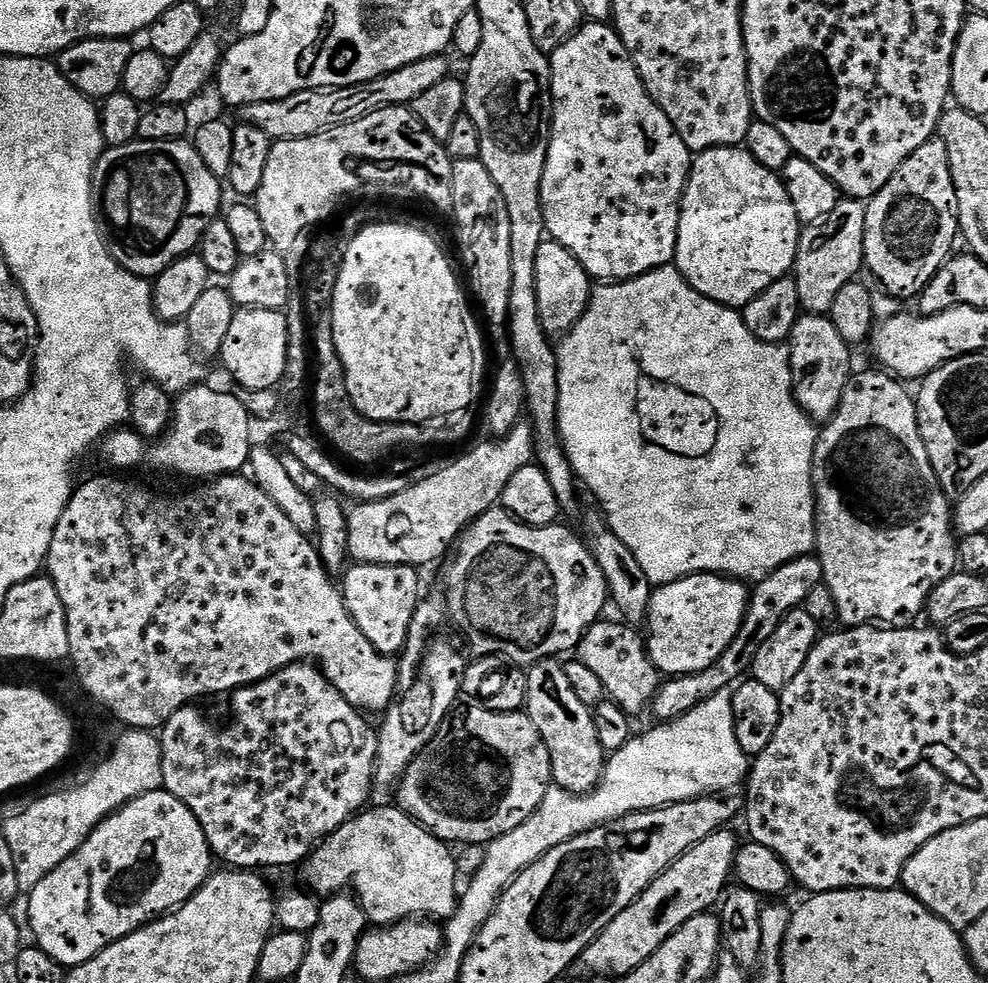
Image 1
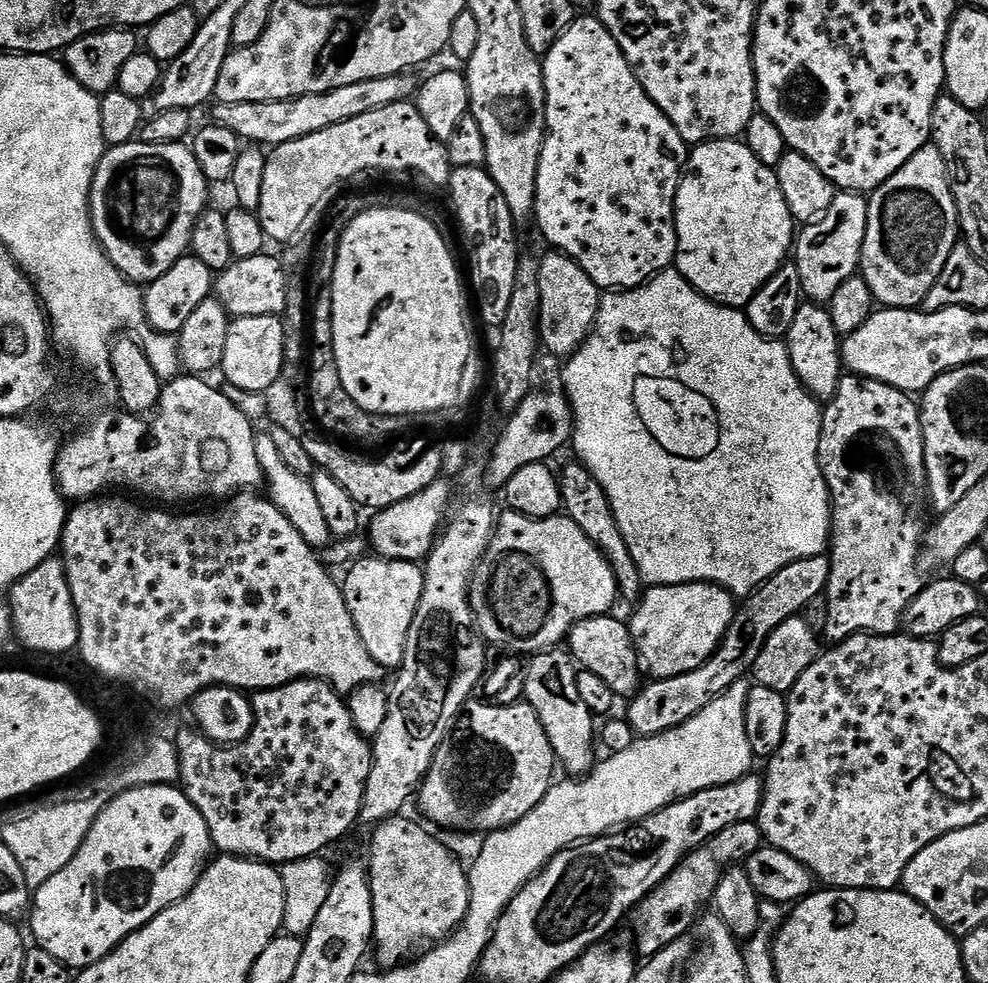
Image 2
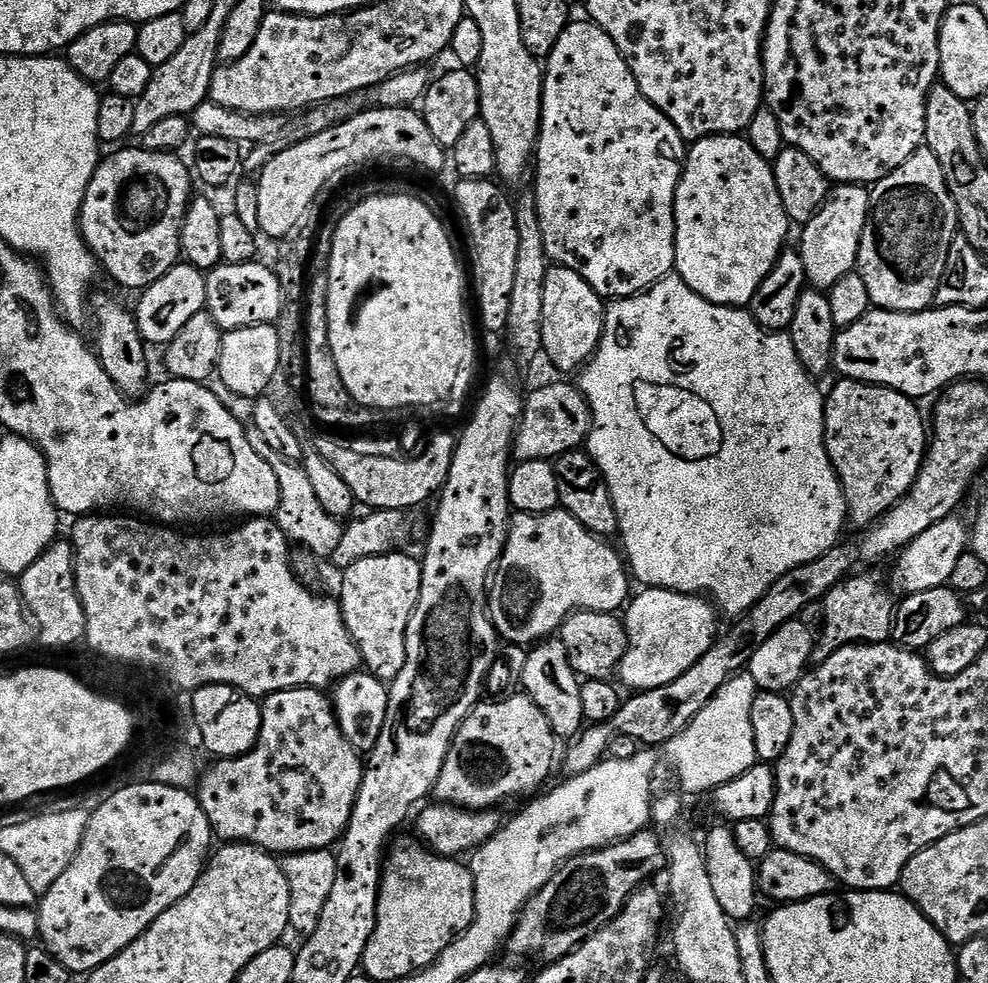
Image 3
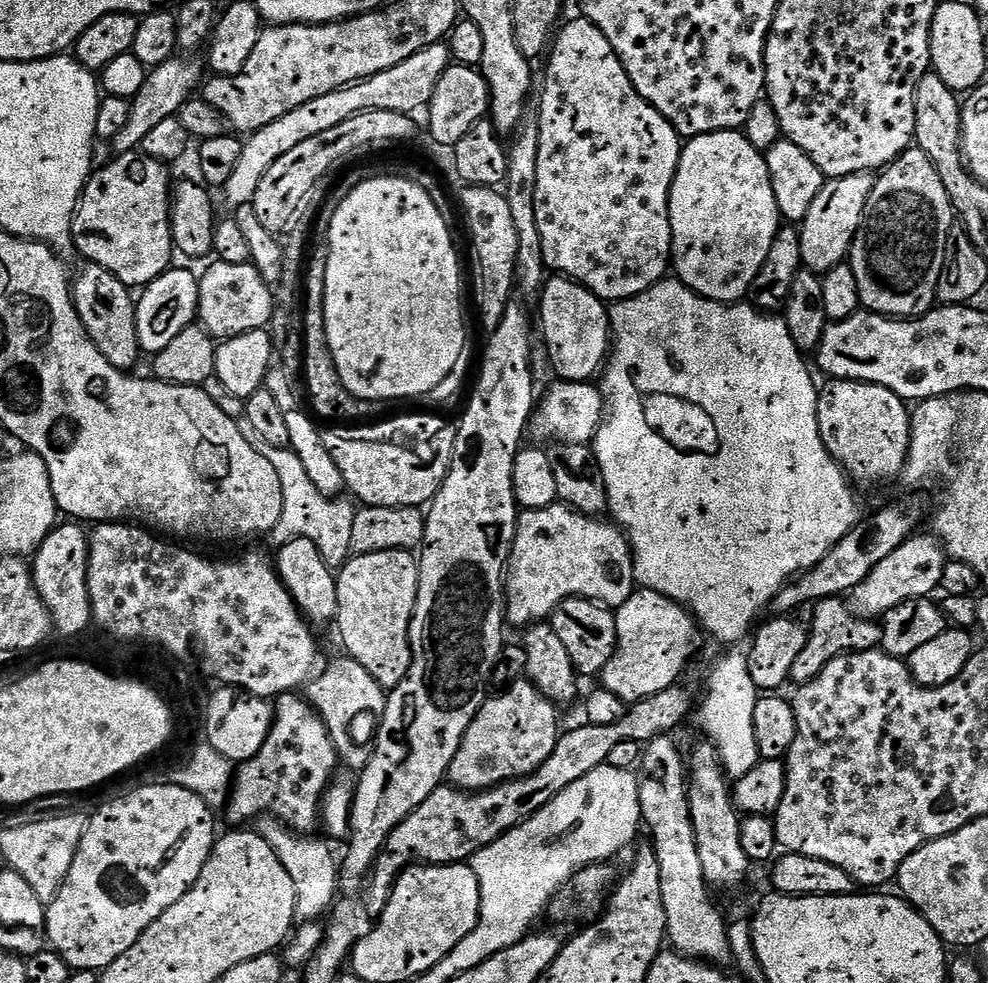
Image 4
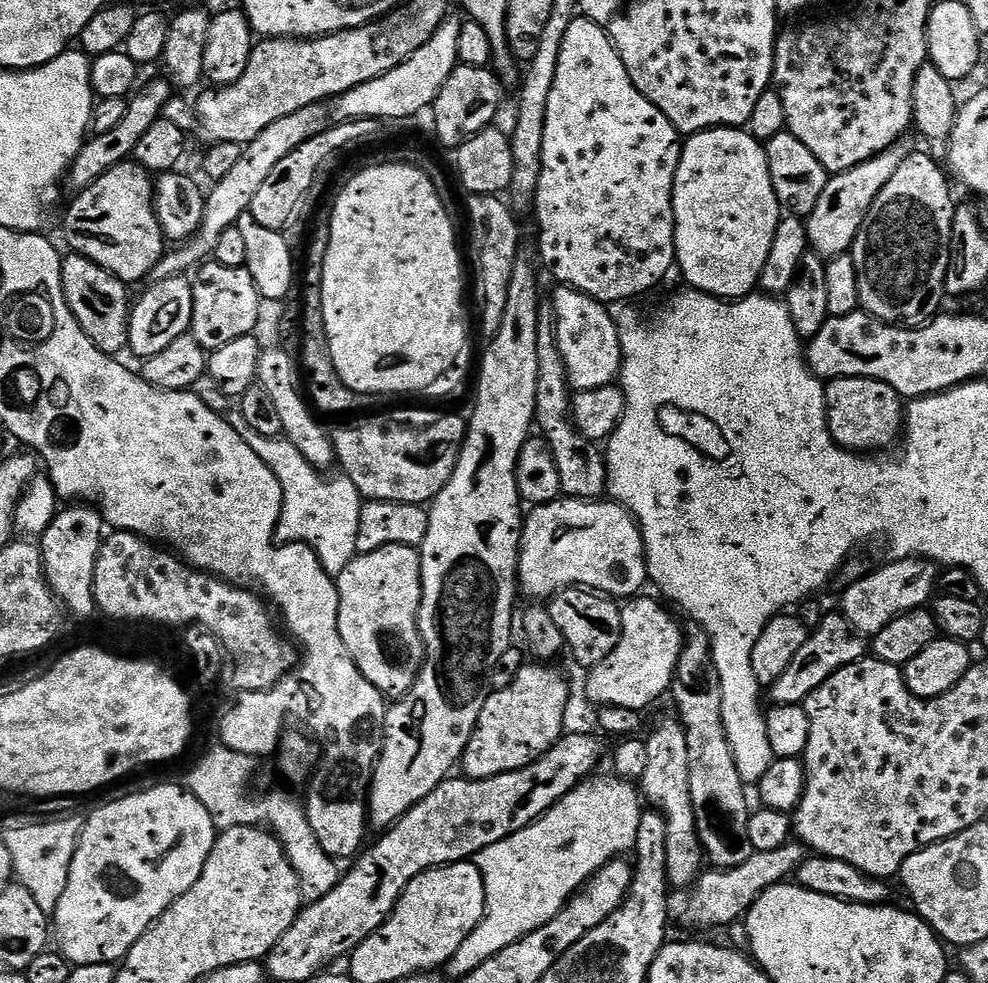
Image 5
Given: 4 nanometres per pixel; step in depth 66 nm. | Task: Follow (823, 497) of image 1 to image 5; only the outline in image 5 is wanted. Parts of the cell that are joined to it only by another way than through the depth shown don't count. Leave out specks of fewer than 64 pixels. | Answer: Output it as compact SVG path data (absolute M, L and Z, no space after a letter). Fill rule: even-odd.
M845 376L843 380L827 381L824 411L834 442L839 448L847 448L857 454L891 449L888 447L895 440L897 443L901 439L906 415L902 398L894 389L877 380L864 380L860 376ZM825 615L822 623L817 628L811 629L808 640L802 642L802 650L798 650L798 654L794 654L790 666L786 666L786 674L782 674L782 678L778 678L770 685L771 703L773 705L803 704L807 696L814 690L818 690L818 686L822 686L822 682L826 682L826 678L830 678L838 670L842 670L842 666L850 666L855 660L865 659L865 656L865 637L857 636L849 628L843 615Z

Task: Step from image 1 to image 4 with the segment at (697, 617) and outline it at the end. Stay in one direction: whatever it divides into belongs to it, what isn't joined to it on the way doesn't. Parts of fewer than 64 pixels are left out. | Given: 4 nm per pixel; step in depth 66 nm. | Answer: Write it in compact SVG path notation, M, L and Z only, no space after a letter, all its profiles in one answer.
M649 588L633 592L615 614L616 649L604 667L602 686L625 702L650 698L673 687L696 652L696 639L702 636L696 617L678 602Z

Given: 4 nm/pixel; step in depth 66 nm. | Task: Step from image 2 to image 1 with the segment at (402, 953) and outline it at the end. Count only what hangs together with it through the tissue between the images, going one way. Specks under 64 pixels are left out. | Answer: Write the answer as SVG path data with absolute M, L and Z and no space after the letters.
M398 806L370 809L357 813L316 846L304 866L311 886L309 889L324 898L350 889L360 901L365 919L376 926L387 926L419 916L434 920L447 920L453 916L458 903L453 849Z

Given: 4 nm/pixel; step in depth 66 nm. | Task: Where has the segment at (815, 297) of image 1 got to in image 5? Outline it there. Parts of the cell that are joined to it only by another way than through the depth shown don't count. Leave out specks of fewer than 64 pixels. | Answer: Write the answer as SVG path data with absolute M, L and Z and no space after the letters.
M904 142L891 144L885 152L872 156L850 170L837 172L829 179L826 190L822 190L822 198L818 198L818 206L814 206L806 218L811 251L821 258L831 258L845 255L851 249L874 198L878 198L882 186L894 178L894 170L906 162L910 154L910 148L906 145Z

